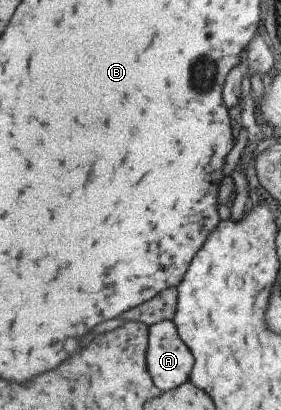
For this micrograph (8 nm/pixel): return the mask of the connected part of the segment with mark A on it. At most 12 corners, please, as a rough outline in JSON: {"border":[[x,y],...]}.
{"border":[[171,320],[148,325],[144,365],[162,393],[188,379],[192,355]]}

